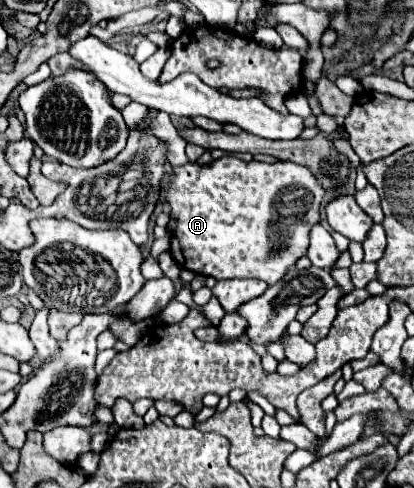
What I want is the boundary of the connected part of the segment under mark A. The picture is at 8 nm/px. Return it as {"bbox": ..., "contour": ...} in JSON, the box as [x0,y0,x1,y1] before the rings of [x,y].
{"bbox":[166,155,324,285],"contour":[[[224,155],[224,157],[216,159],[216,161],[212,161],[210,165],[186,163],[182,167],[174,167],[168,185],[170,185],[170,191],[166,191],[166,201],[170,203],[170,217],[176,221],[176,229],[174,229],[170,241],[170,255],[174,257],[174,261],[182,269],[190,269],[190,271],[194,271],[198,275],[204,275],[204,277],[214,277],[214,279],[234,279],[234,277],[250,279],[250,277],[254,277],[254,279],[266,281],[268,285],[274,285],[276,281],[280,281],[286,275],[286,271],[290,267],[296,265],[296,261],[302,255],[306,255],[310,229],[316,223],[320,223],[320,203],[324,199],[324,193],[322,193],[322,189],[318,189],[318,181],[314,181],[314,175],[306,167],[294,165],[290,161],[276,161],[276,163],[250,161],[250,163],[246,163],[246,161],[240,161],[234,155]]]}

